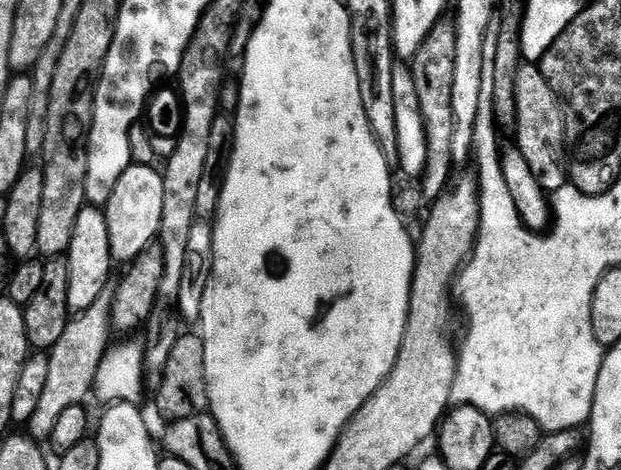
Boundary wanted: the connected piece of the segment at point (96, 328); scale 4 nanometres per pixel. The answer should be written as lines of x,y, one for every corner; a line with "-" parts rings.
106,288
91,304
91,308
80,311
67,324
67,332
59,336
53,349
48,351
51,372
47,372
47,385
43,388
43,397
39,400
39,408
35,408
35,416
27,423
27,430
33,436
52,435
59,416
67,408
80,406
89,393
94,393
99,364
105,359
105,353
111,349
111,315
113,313
112,289

